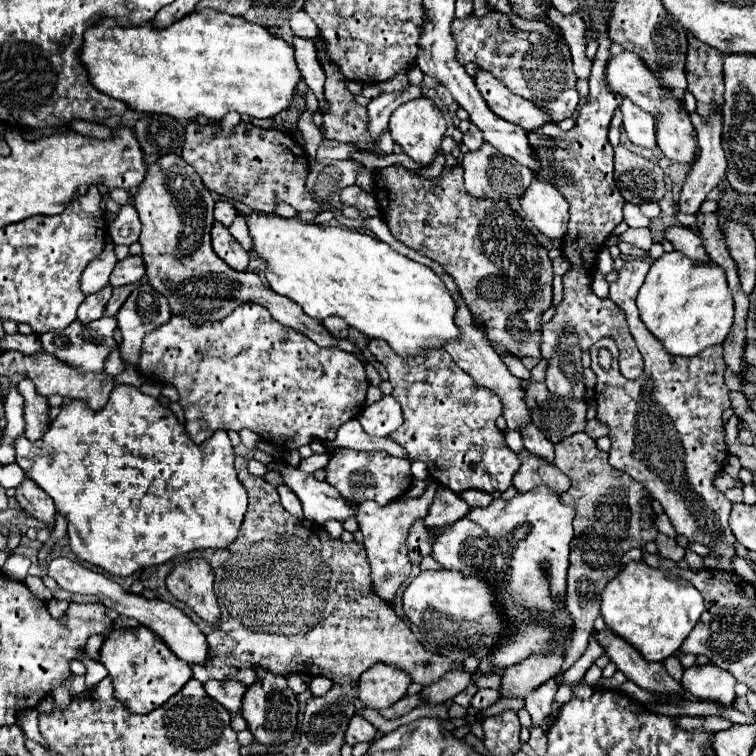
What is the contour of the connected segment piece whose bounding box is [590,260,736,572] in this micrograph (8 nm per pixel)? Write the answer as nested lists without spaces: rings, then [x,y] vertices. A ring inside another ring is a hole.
[[[628,260],[624,268],[618,270],[618,280],[610,284],[610,300],[626,314],[626,322],[630,326],[630,334],[636,340],[636,346],[644,358],[644,372],[636,380],[628,380],[618,370],[618,352],[612,338],[602,338],[590,348],[592,356],[592,370],[598,376],[596,382],[596,404],[598,404],[598,420],[610,426],[610,464],[630,474],[634,480],[638,480],[644,488],[650,490],[654,500],[658,500],[668,514],[674,530],[682,536],[686,536],[690,542],[698,542],[708,546],[716,556],[716,570],[722,572],[734,572],[734,560],[736,560],[736,538],[728,526],[728,514],[732,508],[732,502],[714,486],[716,474],[724,470],[728,452],[724,444],[724,426],[722,426],[722,412],[730,408],[728,388],[724,384],[724,360],[722,360],[722,346],[712,346],[700,356],[694,358],[680,358],[680,356],[668,356],[664,352],[662,344],[644,328],[642,320],[638,318],[636,308],[636,294],[640,284],[644,282],[646,274],[650,270],[650,264],[644,260]],[[606,346],[612,352],[612,368],[606,372],[598,364],[598,348]]]

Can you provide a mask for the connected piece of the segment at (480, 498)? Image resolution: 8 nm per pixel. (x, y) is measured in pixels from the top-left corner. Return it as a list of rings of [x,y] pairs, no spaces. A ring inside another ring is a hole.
[[[466,490],[466,492],[462,492],[460,494],[472,508],[476,508],[476,506],[488,506],[488,504],[492,504],[492,496],[488,494],[488,492],[480,492],[480,490]]]

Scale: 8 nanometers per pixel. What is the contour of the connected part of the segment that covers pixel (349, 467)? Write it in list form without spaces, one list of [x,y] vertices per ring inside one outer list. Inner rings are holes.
[[[340,448],[330,456],[330,462],[326,466],[326,482],[332,484],[350,504],[362,504],[366,500],[388,504],[388,500],[402,496],[410,488],[410,460],[394,458],[386,452],[358,452]]]

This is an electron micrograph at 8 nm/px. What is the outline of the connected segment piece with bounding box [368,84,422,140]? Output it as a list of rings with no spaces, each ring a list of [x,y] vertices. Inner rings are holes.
[[[408,86],[404,92],[392,92],[392,94],[382,94],[380,98],[374,98],[368,104],[368,134],[372,140],[380,140],[388,126],[390,114],[404,102],[414,100],[422,94],[420,86]]]

